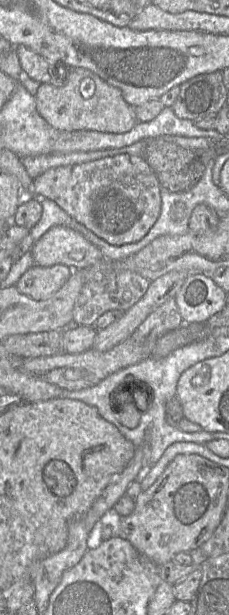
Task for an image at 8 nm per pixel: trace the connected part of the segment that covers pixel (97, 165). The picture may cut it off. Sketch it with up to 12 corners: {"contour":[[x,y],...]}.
{"contour":[[142,156],[51,168],[32,195],[113,246],[161,210]]}

